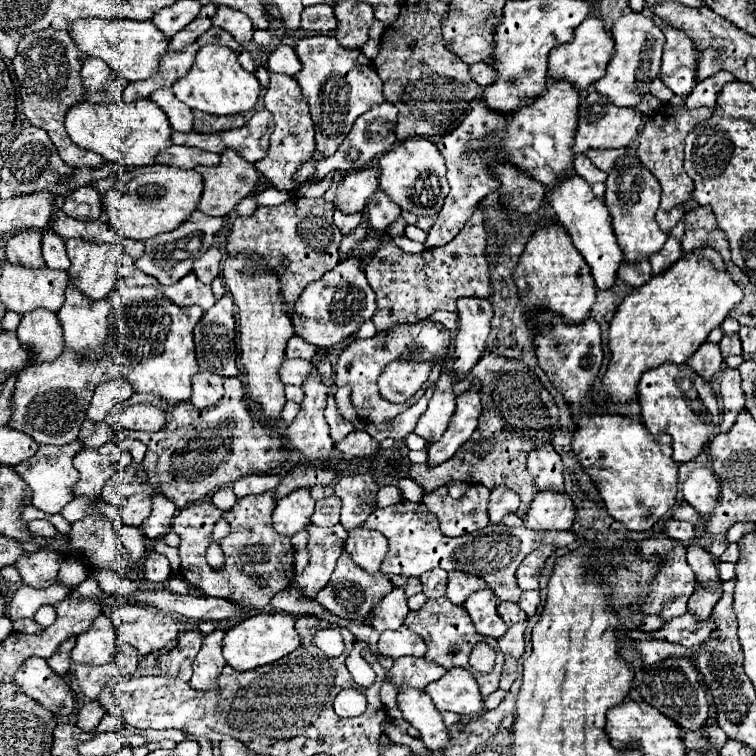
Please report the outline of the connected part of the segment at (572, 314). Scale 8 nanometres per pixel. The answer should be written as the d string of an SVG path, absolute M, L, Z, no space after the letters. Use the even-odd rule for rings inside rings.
M552 224L534 232L514 270L514 282L530 320L538 308L548 308L550 312L564 316L570 324L576 324L590 316L590 308L596 300L596 284L590 268L574 248L570 234L560 224Z

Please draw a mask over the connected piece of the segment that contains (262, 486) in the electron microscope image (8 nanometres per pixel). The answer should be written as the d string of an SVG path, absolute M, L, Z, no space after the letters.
M250 474L250 476L236 480L236 484L232 484L232 488L238 498L244 498L248 494L264 494L268 490L274 490L278 484L280 484L280 476Z

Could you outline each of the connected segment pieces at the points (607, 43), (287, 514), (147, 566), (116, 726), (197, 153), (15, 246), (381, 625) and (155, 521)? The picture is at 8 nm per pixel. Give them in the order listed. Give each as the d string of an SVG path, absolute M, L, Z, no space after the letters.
M594 16L586 18L576 30L574 30L574 40L568 44L562 44L560 48L554 48L550 52L548 60L548 76L552 80L566 80L570 82L576 90L586 90L590 88L598 78L604 76L606 64L614 52L614 40L610 32L604 30L602 22Z
M300 488L278 500L272 514L272 524L276 532L284 536L294 536L298 530L310 524L312 512L314 512L314 500L310 496L310 490Z
M158 552L146 554L146 560L144 560L144 580L148 580L148 582L166 582L168 578L170 578L168 558L158 554Z
M106 714L94 732L100 734L100 732L120 732L120 730L122 730L122 720L112 714Z
M168 146L158 152L156 164L168 164L178 168L196 168L196 166L216 166L220 162L220 154L206 152L190 146Z
M22 230L8 238L6 258L12 264L22 264L28 268L42 268L44 258L40 250L42 232L40 230Z
M394 588L388 596L384 596L376 608L370 610L368 624L376 628L378 632L384 630L398 630L404 624L404 618L408 616L410 608L406 604L404 588Z
M154 496L154 508L152 508L152 514L142 522L140 530L144 534L144 538L148 540L156 540L156 538L162 538L168 534L170 530L170 524L172 524L172 518L176 514L176 504L168 502L164 496Z

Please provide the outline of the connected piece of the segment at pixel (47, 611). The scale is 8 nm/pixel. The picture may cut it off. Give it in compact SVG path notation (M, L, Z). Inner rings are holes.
M42 606L42 608L34 614L34 620L36 620L36 624L40 624L40 626L50 626L50 624L54 622L54 618L56 618L54 606Z

